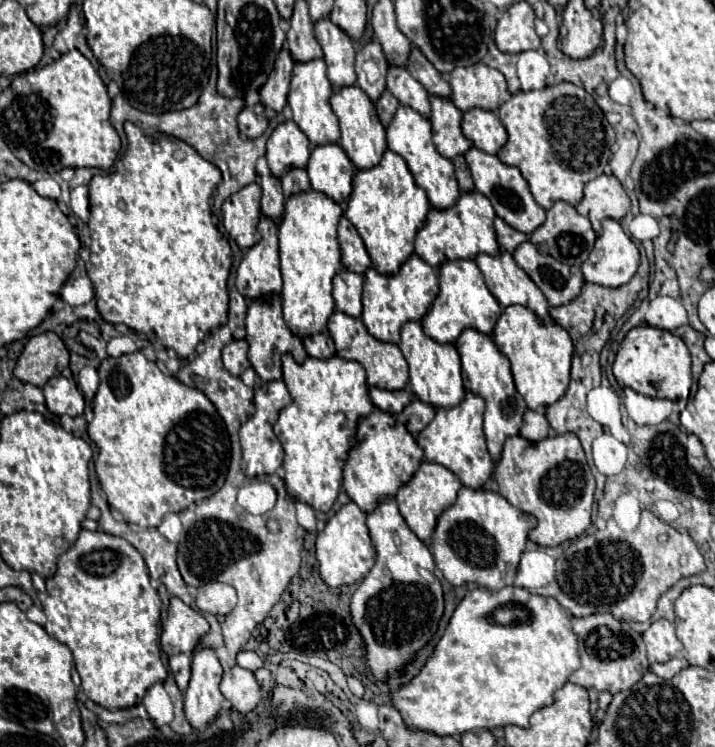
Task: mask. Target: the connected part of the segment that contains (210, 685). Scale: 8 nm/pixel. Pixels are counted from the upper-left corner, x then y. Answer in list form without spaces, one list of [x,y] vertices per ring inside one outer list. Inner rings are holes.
[[[212,649],[194,651],[192,677],[184,693],[184,713],[194,729],[204,729],[222,709],[224,695],[220,693],[222,665]]]

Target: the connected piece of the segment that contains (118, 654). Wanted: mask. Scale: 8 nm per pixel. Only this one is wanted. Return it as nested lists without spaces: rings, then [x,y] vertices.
[[[80,531],[78,541],[60,555],[58,571],[46,581],[46,593],[42,595],[42,607],[48,617],[44,629],[48,635],[68,645],[78,675],[82,679],[82,693],[104,709],[132,707],[142,701],[148,687],[166,679],[166,667],[160,659],[158,647],[158,623],[162,601],[158,591],[150,585],[148,567],[136,547],[126,539],[102,533],[102,531]]]

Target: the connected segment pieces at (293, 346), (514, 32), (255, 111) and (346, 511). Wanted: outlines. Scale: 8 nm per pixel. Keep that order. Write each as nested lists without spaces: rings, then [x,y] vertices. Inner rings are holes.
[[[270,295],[266,301],[254,299],[248,303],[248,315],[246,315],[246,341],[250,345],[248,349],[248,359],[258,373],[262,381],[276,381],[282,379],[282,355],[290,353],[296,363],[302,363],[308,355],[304,351],[302,339],[296,337],[288,325],[284,323],[282,317],[282,297],[280,295]]]
[[[514,3],[502,13],[494,29],[494,43],[502,53],[522,53],[540,47],[540,37],[534,31],[534,9],[526,3]]]
[[[244,107],[244,111],[238,115],[238,129],[246,139],[260,137],[268,127],[268,119],[264,115],[262,107]]]
[[[350,501],[326,523],[324,531],[318,533],[316,539],[318,573],[328,587],[342,587],[356,583],[368,573],[368,567],[372,567],[372,543],[368,543],[368,527],[364,519],[366,513],[360,511],[356,503]]]

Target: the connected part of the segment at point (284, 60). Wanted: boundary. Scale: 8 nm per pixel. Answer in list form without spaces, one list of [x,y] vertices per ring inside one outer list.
[[[286,49],[280,51],[280,59],[276,61],[276,67],[274,67],[272,75],[268,77],[268,83],[260,91],[260,101],[264,107],[274,109],[276,113],[280,113],[284,109],[290,79],[292,79],[292,67],[294,67],[294,61],[292,61],[290,53]]]

